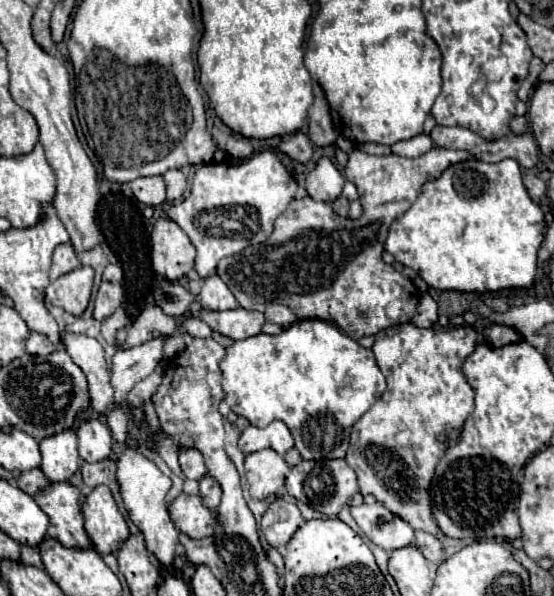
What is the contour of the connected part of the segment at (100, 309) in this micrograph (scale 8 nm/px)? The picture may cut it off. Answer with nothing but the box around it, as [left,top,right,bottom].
[94,282,124,320]

